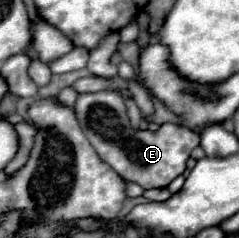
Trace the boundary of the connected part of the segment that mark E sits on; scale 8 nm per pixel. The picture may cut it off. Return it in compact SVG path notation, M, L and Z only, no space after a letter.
M106 90L80 94L74 110L78 112L78 122L98 156L110 164L126 182L136 182L144 190L166 188L174 178L184 174L190 152L200 144L200 134L180 124L166 122L156 132L132 128L124 98L118 92Z

